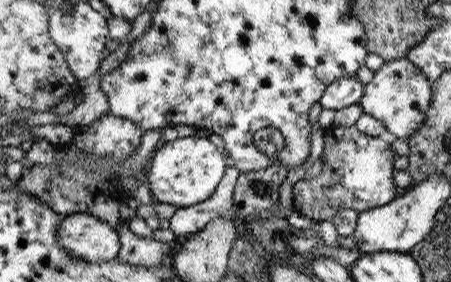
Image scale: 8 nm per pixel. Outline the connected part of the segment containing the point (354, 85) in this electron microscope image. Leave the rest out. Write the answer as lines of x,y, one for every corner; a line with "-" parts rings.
356,76
341,77
340,80
330,84
322,95
320,103
322,108
339,110
350,105
358,104
365,86

